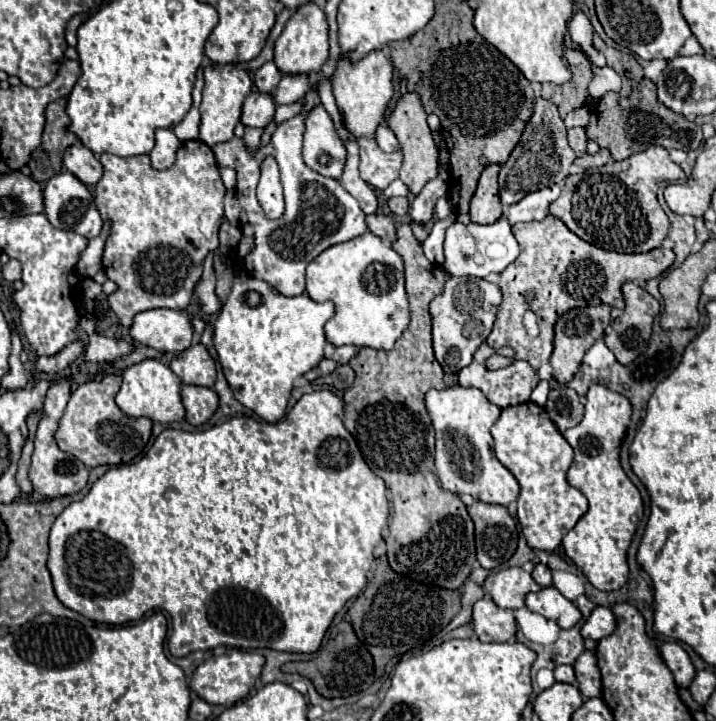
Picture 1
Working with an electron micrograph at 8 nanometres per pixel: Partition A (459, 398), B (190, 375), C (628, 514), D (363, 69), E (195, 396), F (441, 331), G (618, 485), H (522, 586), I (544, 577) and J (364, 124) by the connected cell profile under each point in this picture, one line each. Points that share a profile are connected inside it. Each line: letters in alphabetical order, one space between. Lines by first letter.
A
B
C G
D J
E
F
H
I

